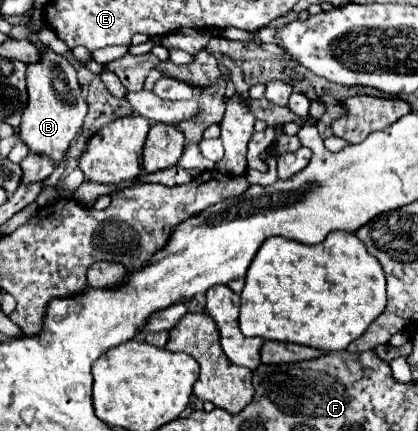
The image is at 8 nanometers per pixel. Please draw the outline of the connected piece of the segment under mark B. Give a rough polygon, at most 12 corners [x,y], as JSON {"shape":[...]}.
{"shape":[[42,46],[20,140],[58,164],[88,112],[76,70]]}

